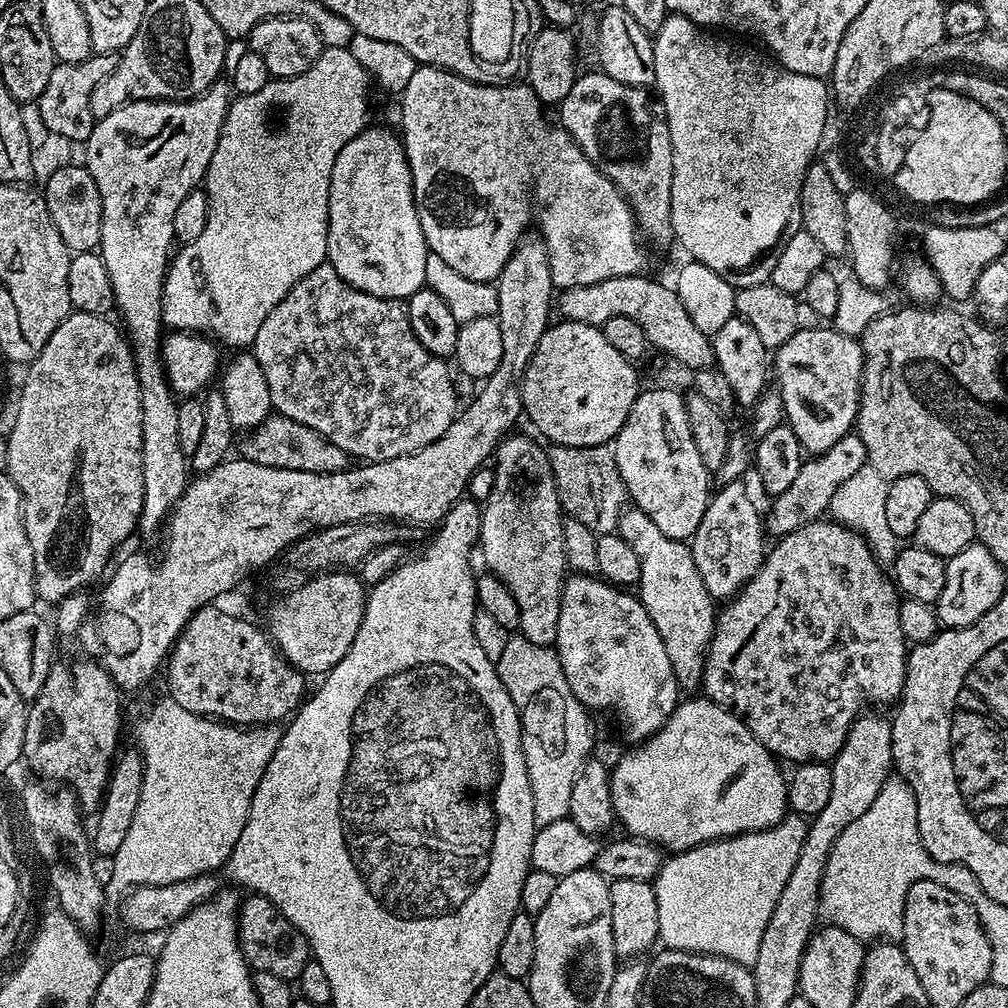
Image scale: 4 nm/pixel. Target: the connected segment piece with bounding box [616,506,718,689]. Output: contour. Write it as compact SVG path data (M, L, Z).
M635 506L625 507L618 518L616 532L626 538L634 554L638 554L638 562L642 562L638 599L650 614L662 638L662 646L666 646L677 685L681 689L699 689L704 675L704 654L712 641L712 629L716 626L718 612L698 574L698 566L694 566L691 547L683 540L666 538L654 521Z

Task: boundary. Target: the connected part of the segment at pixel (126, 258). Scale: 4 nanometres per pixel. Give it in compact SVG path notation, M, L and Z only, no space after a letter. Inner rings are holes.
M217 82L210 85L200 96L195 96L192 100L130 100L123 104L114 114L106 114L106 118L97 120L92 127L90 138L83 145L84 160L83 167L88 169L90 178L94 178L94 186L98 186L98 194L102 198L102 230L100 231L100 246L98 254L104 259L104 265L110 278L112 287L112 299L114 301L115 311L120 311L120 316L124 319L122 323L123 331L126 333L126 339L132 350L132 359L136 362L136 377L140 383L140 401L142 402L142 510L140 511L139 531L145 532L146 535L152 536L161 531L162 525L167 521L169 512L182 498L184 488L190 479L190 464L186 459L182 446L178 446L178 400L172 391L171 384L168 383L168 373L164 370L162 359L162 317L160 315L160 299L164 293L164 278L166 269L170 263L170 251L168 247L174 244L174 214L181 204L182 198L190 194L203 181L206 170L210 166L210 158L214 158L214 150L218 146L220 131L224 125L224 119L228 113L230 103L230 88L227 83Z

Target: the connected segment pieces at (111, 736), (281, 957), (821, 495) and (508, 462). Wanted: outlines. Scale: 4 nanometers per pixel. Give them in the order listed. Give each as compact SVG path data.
M92 658L83 659L72 665L53 663L42 690L27 705L22 760L45 781L59 782L69 789L78 786L75 794L86 794L83 811L92 814L99 809L108 789L108 775L112 773L121 747L122 692L99 662Z
M248 894L245 900L243 897L242 903L238 908L236 933L240 935L240 949L244 955L244 961L247 962L252 972L278 974L278 978L283 980L289 982L299 981L302 966L306 966L306 962L310 958L308 940L290 922L290 918L286 918L286 914L282 914L282 910L278 910L278 906L274 906L274 902L270 902L270 898L255 894Z
M854 432L844 435L830 450L803 461L793 484L773 499L773 505L769 512L766 512L765 533L777 540L812 520L819 519L827 511L830 498L838 490L838 486L866 464L865 446L860 436Z
M516 435L501 440L494 453L496 477L488 501L482 504L478 548L484 551L485 569L499 578L518 602L519 635L538 646L552 646L558 634L560 595L566 579L565 517L547 451Z

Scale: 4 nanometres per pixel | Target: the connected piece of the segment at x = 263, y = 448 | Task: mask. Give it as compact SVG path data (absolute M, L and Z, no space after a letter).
M279 414L267 416L257 428L251 429L250 434L245 436L248 437L238 444L239 455L262 466L303 472L343 472L350 464L350 457L342 450L342 446L334 446L334 442L318 434L318 430L310 430L310 426L302 426L302 422L294 422L294 418Z

